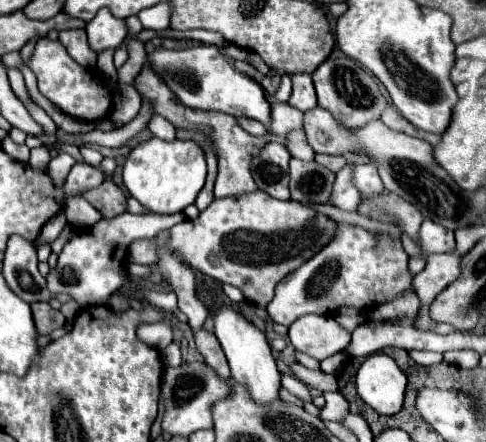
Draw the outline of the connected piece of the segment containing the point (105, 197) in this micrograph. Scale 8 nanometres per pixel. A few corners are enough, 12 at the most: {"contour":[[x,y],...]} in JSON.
{"contour":[[113,181],[81,195],[107,219],[125,211],[125,193]]}

